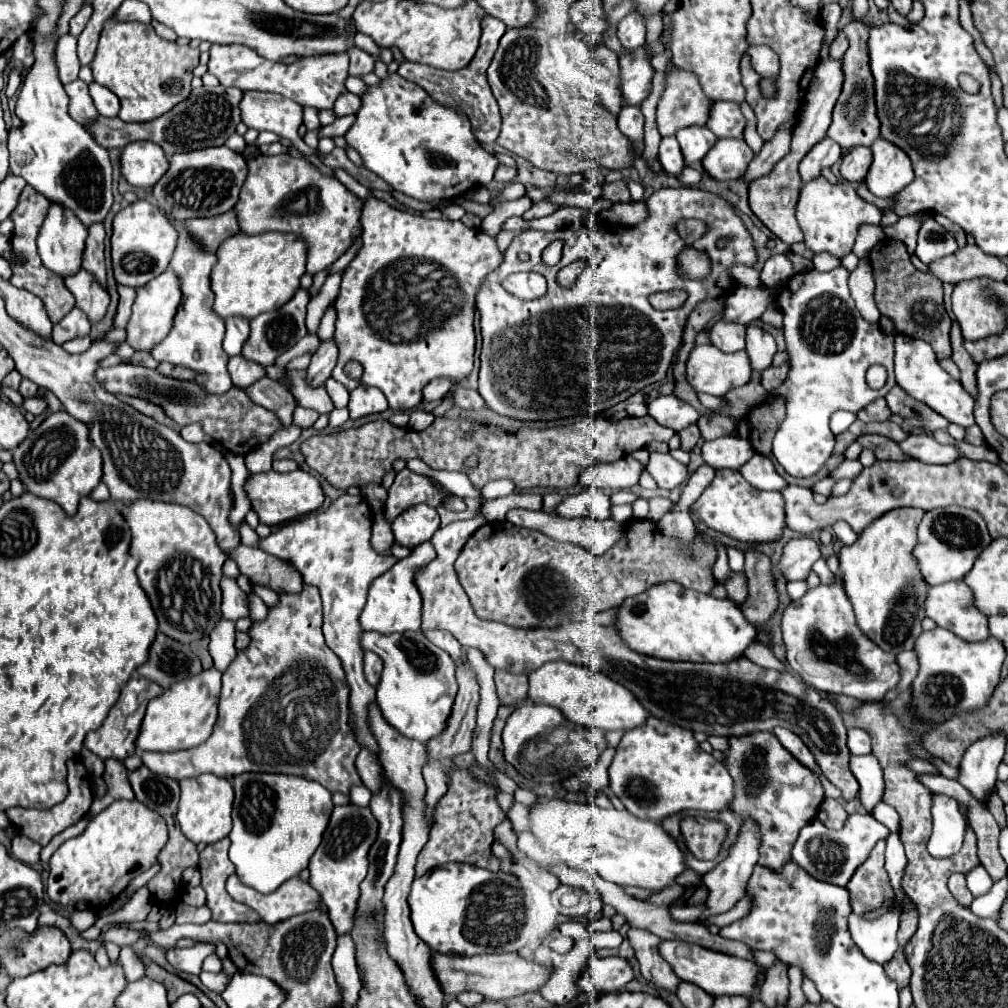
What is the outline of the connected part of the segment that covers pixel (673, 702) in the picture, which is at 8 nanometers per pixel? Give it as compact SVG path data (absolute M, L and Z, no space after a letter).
M479 507L479 513L471 521L449 523L433 535L431 541L437 551L437 559L429 563L427 569L423 569L415 579L423 595L421 629L451 631L465 647L481 649L495 669L507 669L511 673L531 673L543 663L555 659L599 669L625 685L651 715L691 731L733 737L755 731L773 731L773 727L791 729L811 749L823 775L837 789L841 789L843 799L853 801L857 797L859 783L849 771L847 729L839 717L839 711L793 673L763 669L747 657L719 665L677 663L647 657L629 649L619 633L615 633L615 627L605 627L599 623L567 623L557 629L515 629L503 623L479 619L457 579L453 563L459 557L465 541L485 523L487 519Z

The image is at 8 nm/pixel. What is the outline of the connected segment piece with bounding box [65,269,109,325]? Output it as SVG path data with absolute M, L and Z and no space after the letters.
M81 269L77 275L67 277L65 285L75 297L75 307L83 309L83 313L87 315L91 325L99 323L105 317L107 307L109 307L109 295L107 295L107 291L103 291L97 285L97 281L91 277L91 273Z

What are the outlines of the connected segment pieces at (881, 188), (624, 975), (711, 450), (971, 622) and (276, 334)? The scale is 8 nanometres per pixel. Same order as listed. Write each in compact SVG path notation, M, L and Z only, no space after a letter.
M879 137L873 145L873 165L865 177L869 191L877 197L893 197L913 181L911 159L903 149Z
M601 957L581 973L577 985L581 991L588 994L594 991L609 993L609 991L621 991L633 977L635 973L627 959Z
M719 437L715 441L707 441L701 447L703 461L713 469L739 470L743 463L753 455L753 447L747 439L737 437Z
M963 581L931 587L925 611L939 627L953 631L965 641L985 641L989 637L987 615L975 607L973 593Z
M299 289L295 293L295 297L283 305L281 309L275 311L267 311L259 317L255 317L251 321L251 335L243 347L243 357L251 359L255 363L261 363L263 367L269 367L275 363L275 359L285 353L287 349L291 349L299 339L303 339L307 335L307 327L305 327L305 313L307 313L307 303L309 303L311 295L307 289Z

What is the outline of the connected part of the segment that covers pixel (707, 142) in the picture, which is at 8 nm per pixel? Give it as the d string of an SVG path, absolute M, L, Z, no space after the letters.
M691 125L677 131L677 141L681 145L685 163L691 165L707 155L707 151L715 145L717 137L705 125Z

